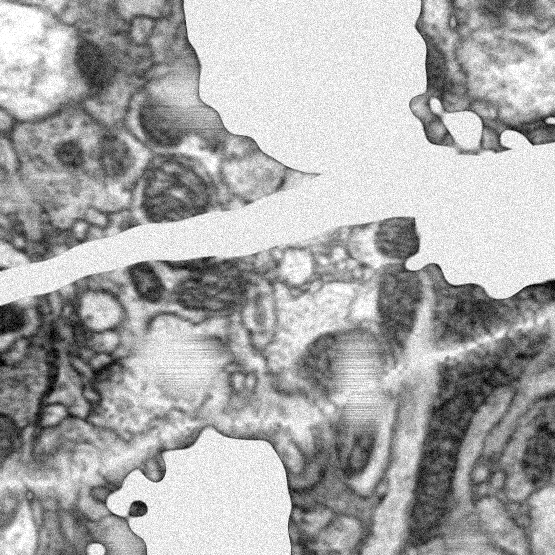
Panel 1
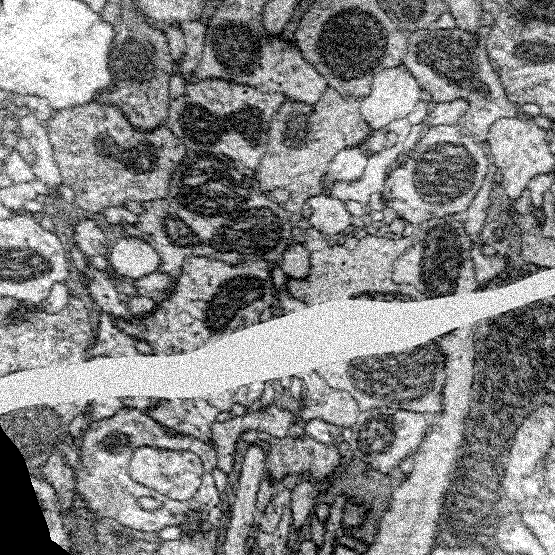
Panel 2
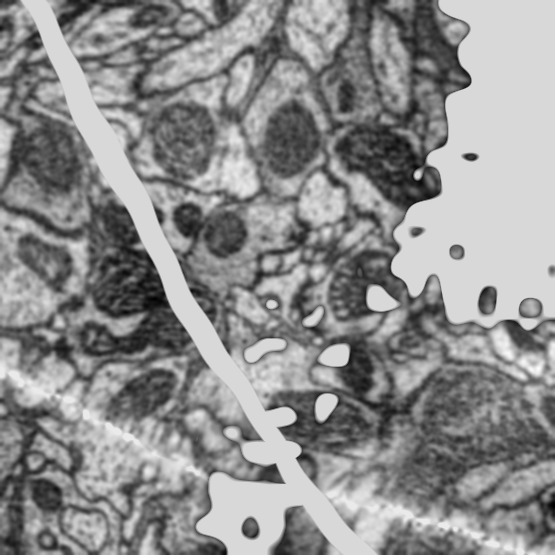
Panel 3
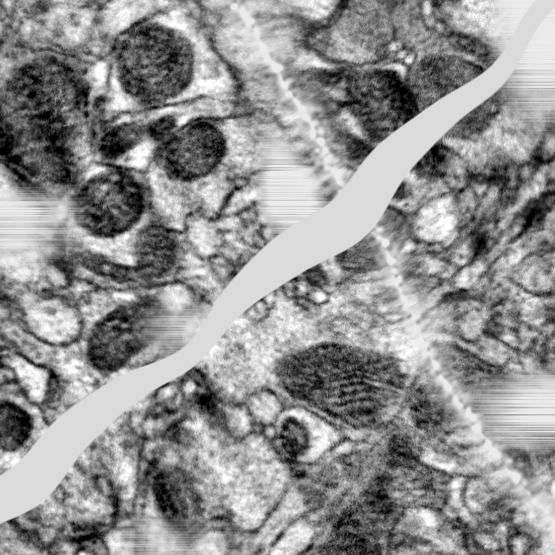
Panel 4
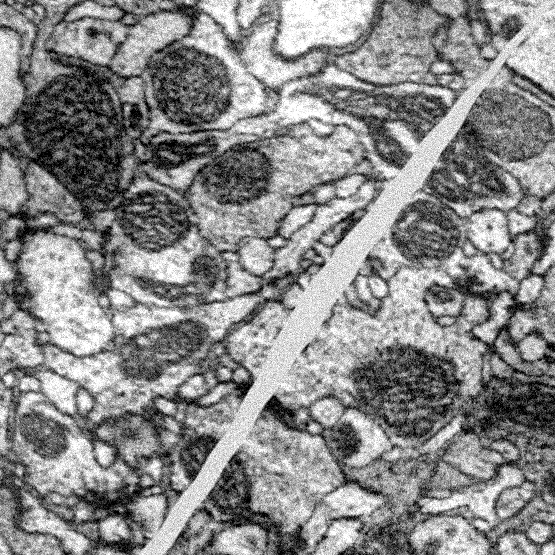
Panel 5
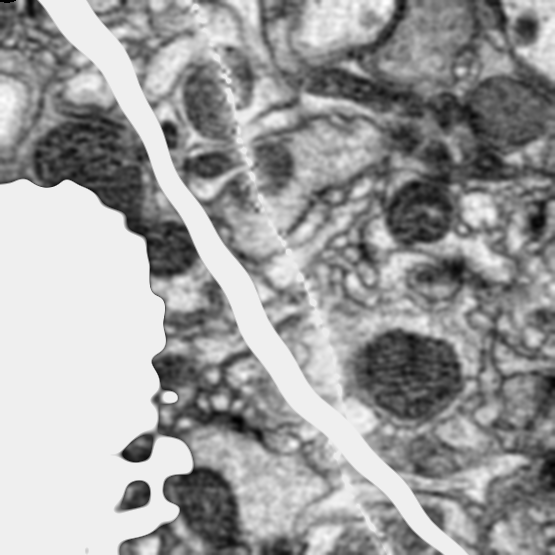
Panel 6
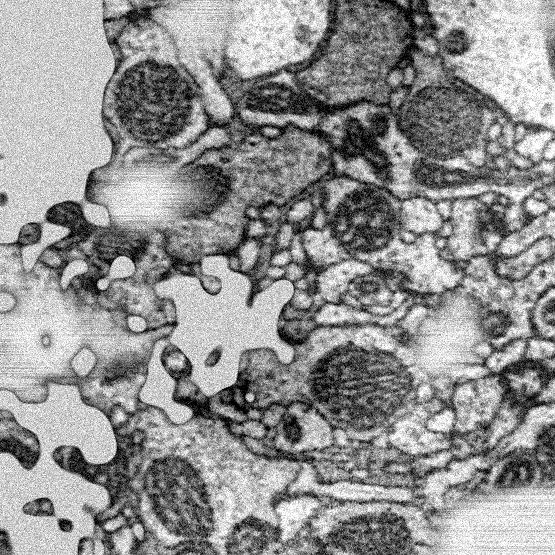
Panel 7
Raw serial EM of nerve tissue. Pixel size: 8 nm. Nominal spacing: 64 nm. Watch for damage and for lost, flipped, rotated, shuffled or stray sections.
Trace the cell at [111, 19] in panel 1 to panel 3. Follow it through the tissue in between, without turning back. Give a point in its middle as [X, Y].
[52, 173]

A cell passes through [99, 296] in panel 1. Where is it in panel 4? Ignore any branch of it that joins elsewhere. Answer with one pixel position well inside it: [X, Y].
[58, 276]

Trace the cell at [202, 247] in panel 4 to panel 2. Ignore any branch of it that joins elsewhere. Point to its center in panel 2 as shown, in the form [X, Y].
[328, 215]

